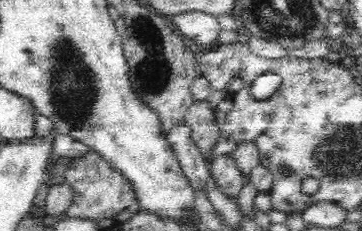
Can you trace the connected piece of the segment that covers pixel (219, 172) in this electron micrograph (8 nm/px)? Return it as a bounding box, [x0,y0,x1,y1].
[211,153,249,197]

